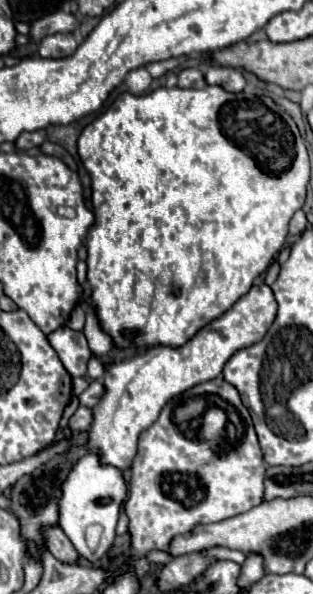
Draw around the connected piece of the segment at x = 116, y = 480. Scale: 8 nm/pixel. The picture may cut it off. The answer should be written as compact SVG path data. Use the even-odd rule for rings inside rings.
M86 454L70 472L68 480L62 486L62 500L60 500L60 528L66 532L66 536L70 538L70 542L74 544L74 548L78 550L78 554L82 558L86 558L88 562L96 564L112 546L114 542L114 530L116 530L116 522L118 522L118 512L120 506L126 500L126 484L124 484L124 476L118 468L114 466L102 466L96 454ZM90 526L100 526L102 534L100 534L100 542L96 546L96 550L88 548L86 542L86 530Z

